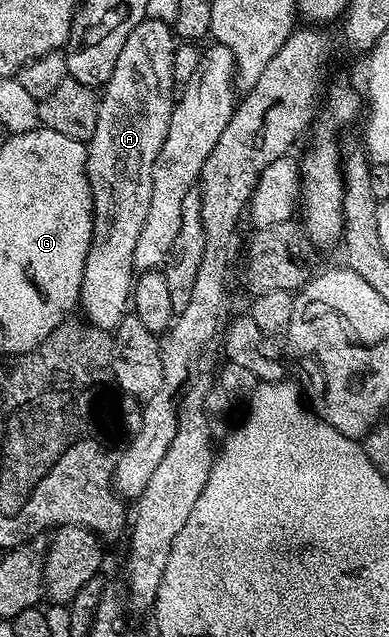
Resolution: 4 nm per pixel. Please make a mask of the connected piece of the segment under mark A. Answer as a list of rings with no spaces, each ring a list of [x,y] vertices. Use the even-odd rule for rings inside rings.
[[[147,17],[128,33],[124,49],[120,49],[120,57],[116,57],[116,69],[112,69],[112,77],[98,101],[96,133],[88,140],[86,176],[90,179],[94,202],[94,232],[84,261],[78,302],[85,322],[107,333],[117,329],[131,306],[131,288],[136,278],[132,253],[136,253],[136,241],[140,238],[140,229],[144,229],[144,217],[148,217],[148,204],[152,202],[152,165],[156,153],[160,153],[160,145],[164,145],[164,137],[168,137],[168,121],[176,102],[174,43],[175,33],[164,20]]]

